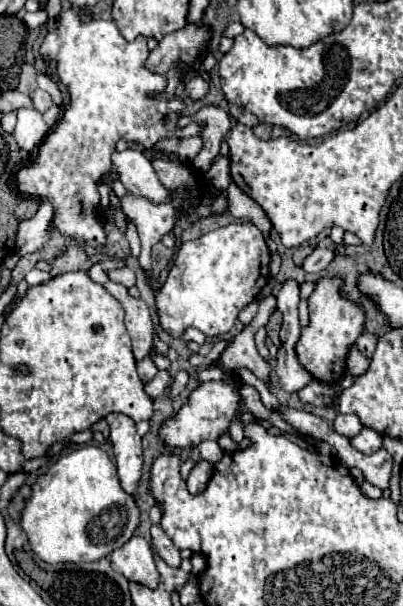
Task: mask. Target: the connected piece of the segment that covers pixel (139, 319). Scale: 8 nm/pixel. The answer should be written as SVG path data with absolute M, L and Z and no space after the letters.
M124 259L122 261L104 261L104 263L96 263L88 273L94 281L102 283L112 293L112 297L116 297L122 303L122 307L126 311L126 329L132 337L134 357L136 357L136 361L142 361L144 357L148 357L148 351L152 347L152 337L154 337L154 325L150 319L150 309L142 299L130 297L130 293L124 285L112 283L102 273L102 269L114 269L114 267L124 267L124 265L126 265Z

